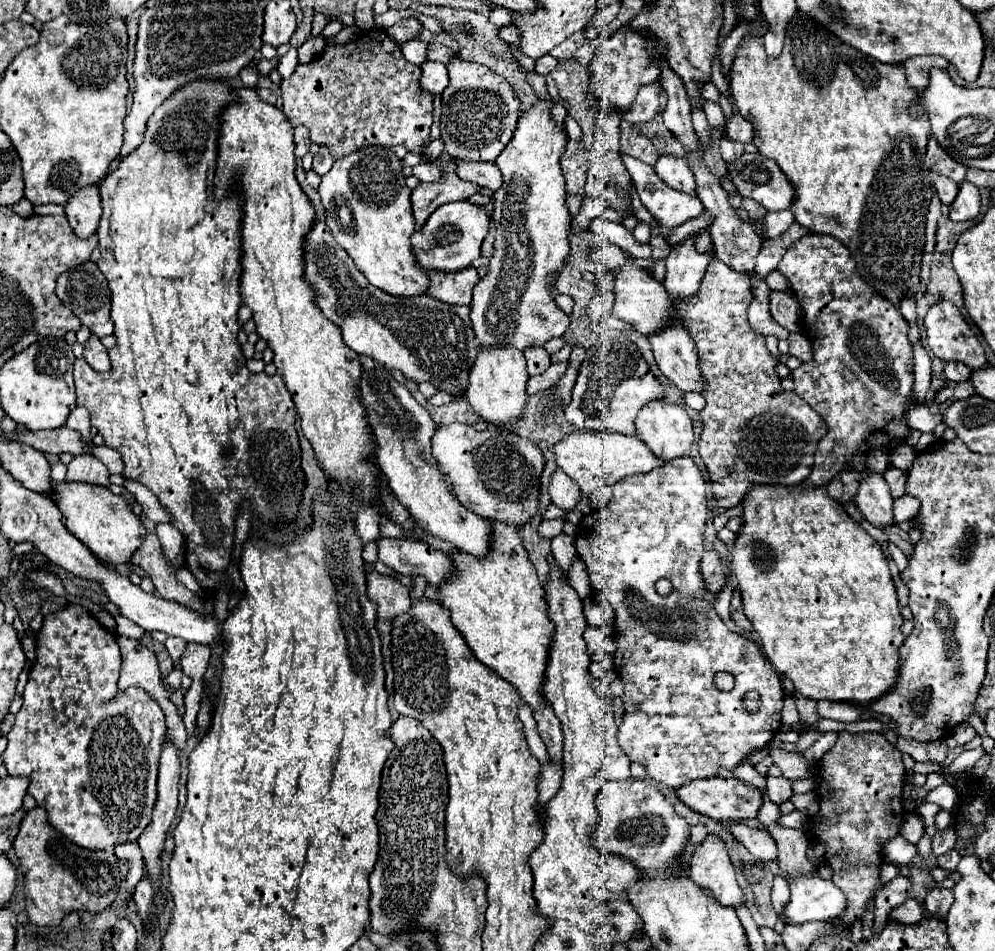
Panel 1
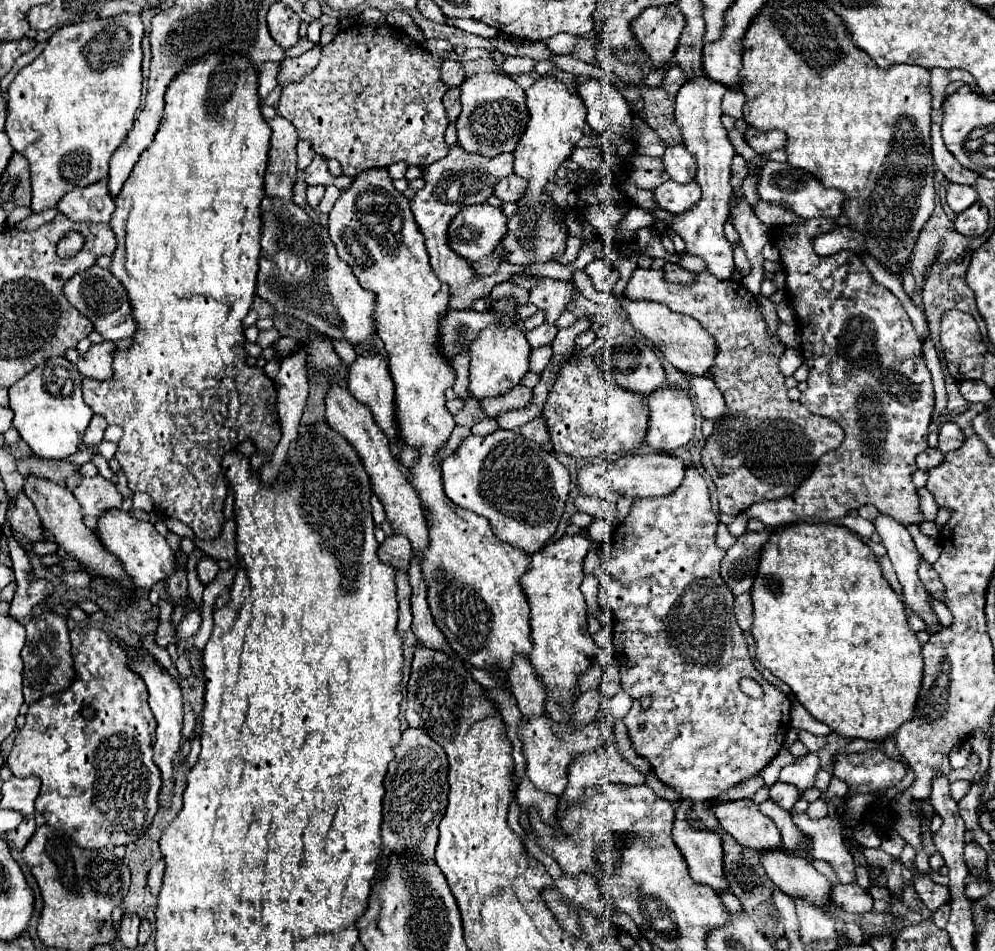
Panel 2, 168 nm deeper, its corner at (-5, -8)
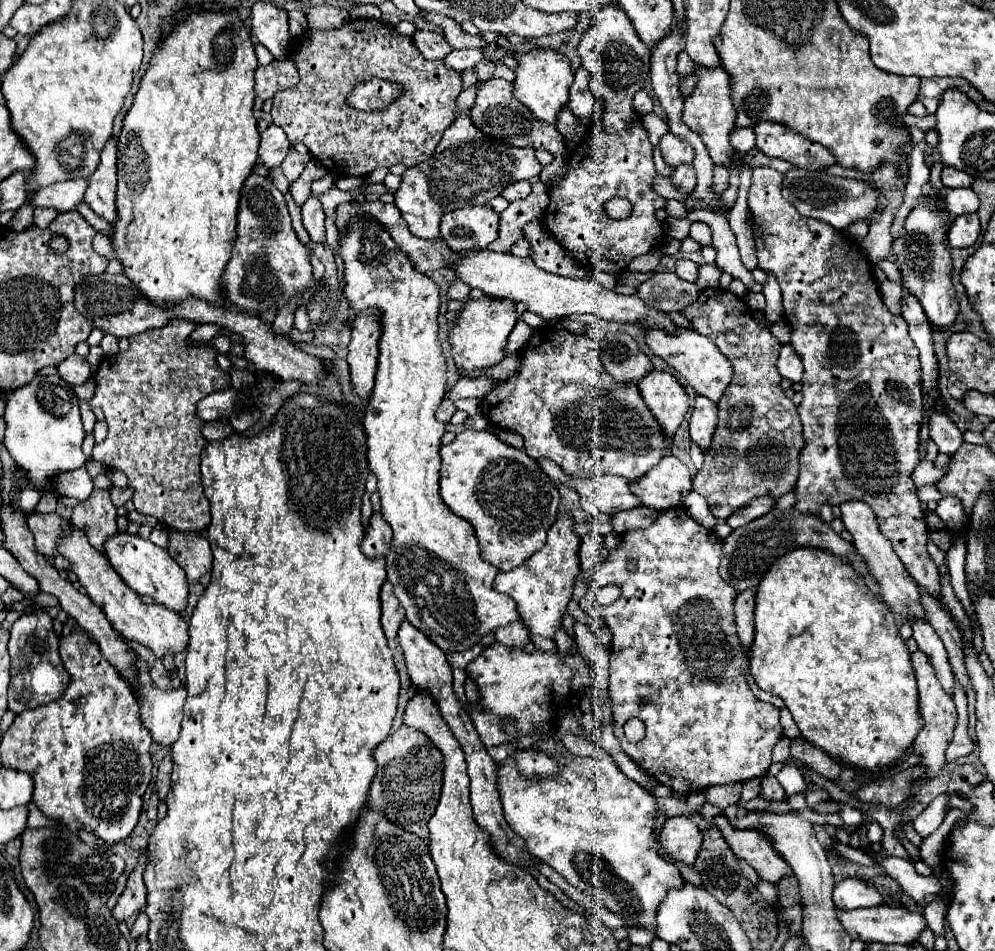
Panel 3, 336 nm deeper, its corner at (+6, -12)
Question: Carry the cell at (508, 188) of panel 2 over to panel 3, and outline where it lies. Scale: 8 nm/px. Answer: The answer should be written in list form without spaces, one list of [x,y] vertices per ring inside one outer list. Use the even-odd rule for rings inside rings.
[[[516,181],[516,183],[512,183],[512,185],[508,185],[506,189],[504,189],[504,193],[502,193],[502,197],[506,199],[506,201],[518,201],[518,199],[524,199],[524,197],[528,197],[530,195],[530,183],[528,181]]]

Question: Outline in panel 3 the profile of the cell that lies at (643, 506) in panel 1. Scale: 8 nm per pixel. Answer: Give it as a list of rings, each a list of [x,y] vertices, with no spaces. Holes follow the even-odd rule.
[[[680,507],[680,509],[666,509],[658,515],[658,519],[644,531],[628,531],[622,537],[620,547],[610,555],[610,559],[604,563],[604,567],[596,573],[594,583],[590,585],[586,597],[580,599],[580,609],[588,615],[588,617],[598,617],[602,619],[612,633],[612,647],[610,647],[610,699],[612,699],[612,713],[614,713],[614,735],[618,737],[622,749],[634,759],[634,763],[638,763],[648,775],[652,775],[654,779],[658,779],[664,787],[678,791],[678,793],[690,793],[690,791],[702,791],[710,785],[724,785],[724,783],[744,783],[748,779],[754,777],[764,777],[770,763],[772,763],[772,749],[778,743],[778,739],[782,737],[782,725],[780,725],[780,711],[770,705],[770,703],[762,703],[760,699],[754,697],[754,693],[750,691],[748,683],[746,683],[746,669],[750,665],[750,653],[742,647],[738,635],[736,635],[736,625],[734,625],[734,599],[736,599],[736,589],[728,583],[722,581],[722,577],[718,575],[718,565],[720,565],[720,555],[722,555],[722,539],[718,539],[714,535],[714,531],[704,529],[702,525],[698,525],[692,517],[688,517],[688,513]],[[628,559],[636,561],[636,571],[628,571],[626,563]],[[616,583],[622,587],[622,595],[618,597],[618,601],[614,601],[612,605],[600,605],[596,601],[596,589]],[[630,717],[638,717],[640,721],[644,721],[646,725],[646,735],[640,743],[630,743],[624,735],[624,723]]]

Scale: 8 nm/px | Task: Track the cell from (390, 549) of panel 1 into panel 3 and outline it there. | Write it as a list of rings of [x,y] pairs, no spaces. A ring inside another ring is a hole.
[[[372,513],[368,529],[364,533],[362,539],[362,551],[368,557],[376,557],[376,555],[386,555],[392,543],[392,529],[390,525],[384,521],[382,513]]]

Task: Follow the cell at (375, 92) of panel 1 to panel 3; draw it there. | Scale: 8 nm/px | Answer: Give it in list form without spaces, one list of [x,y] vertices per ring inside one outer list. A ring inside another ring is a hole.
[[[356,19],[346,21],[338,29],[308,29],[302,37],[298,37],[292,45],[290,59],[294,61],[300,81],[276,93],[272,107],[272,123],[282,127],[288,135],[290,143],[302,141],[314,159],[322,163],[332,175],[338,177],[366,177],[376,167],[390,167],[396,163],[404,163],[406,167],[418,165],[432,157],[436,145],[440,143],[442,133],[456,119],[456,97],[462,93],[462,73],[448,69],[440,59],[424,59],[412,37],[406,37],[396,31],[394,25],[376,19]],[[370,79],[390,79],[404,85],[404,97],[386,107],[380,113],[364,113],[344,105],[344,97],[352,91],[356,83],[364,83]]]

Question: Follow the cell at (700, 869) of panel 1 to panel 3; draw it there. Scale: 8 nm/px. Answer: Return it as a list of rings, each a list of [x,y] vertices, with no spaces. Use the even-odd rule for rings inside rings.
[[[668,817],[660,833],[660,845],[678,861],[694,865],[702,833],[690,817]]]

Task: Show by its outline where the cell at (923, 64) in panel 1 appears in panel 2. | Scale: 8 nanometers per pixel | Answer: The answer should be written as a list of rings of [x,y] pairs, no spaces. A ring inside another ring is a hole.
[[[931,69],[931,83],[929,83],[929,89],[931,89],[931,97],[933,97],[933,109],[939,111],[941,109],[941,103],[945,99],[945,89],[951,81],[963,81],[963,83],[969,83],[969,87],[979,93],[977,89],[977,83],[975,79],[963,71],[963,69]]]

